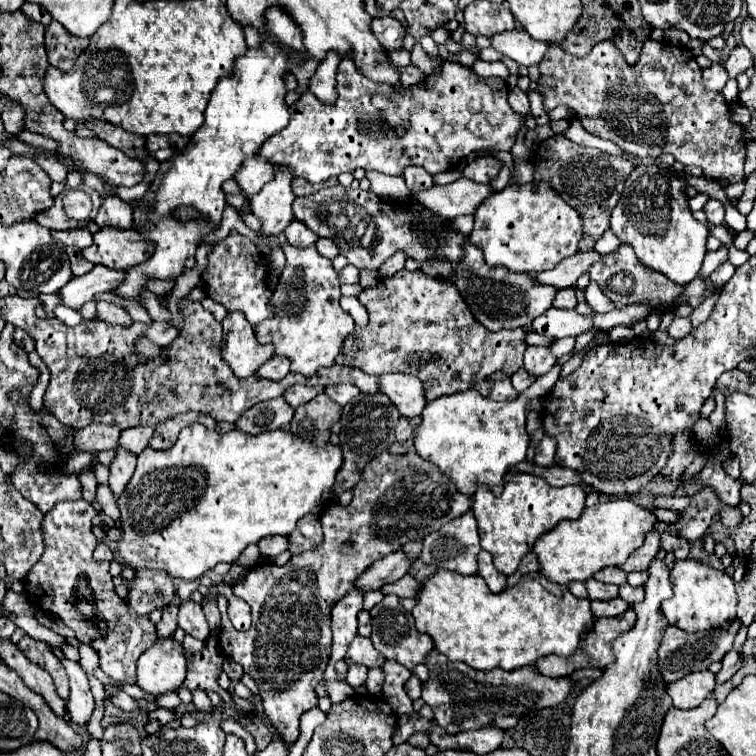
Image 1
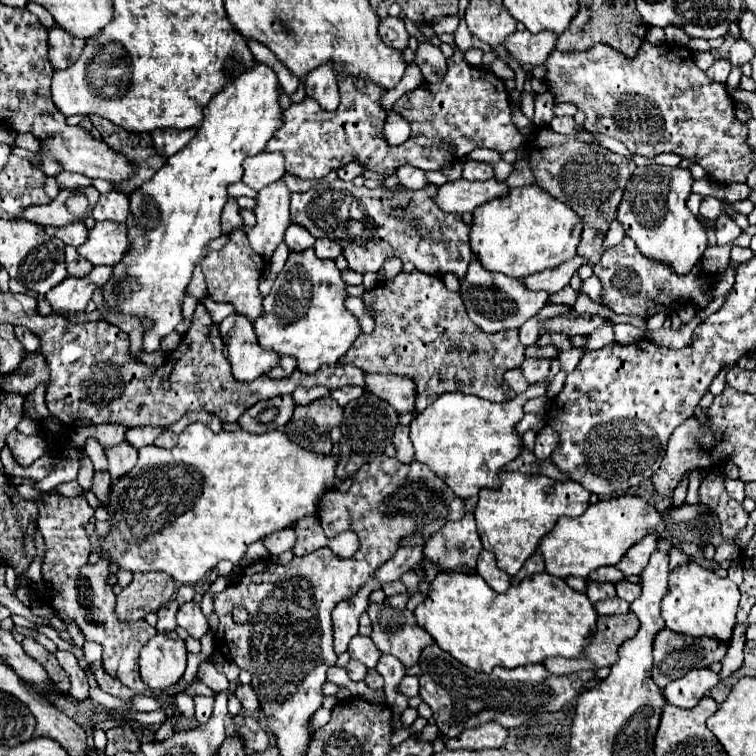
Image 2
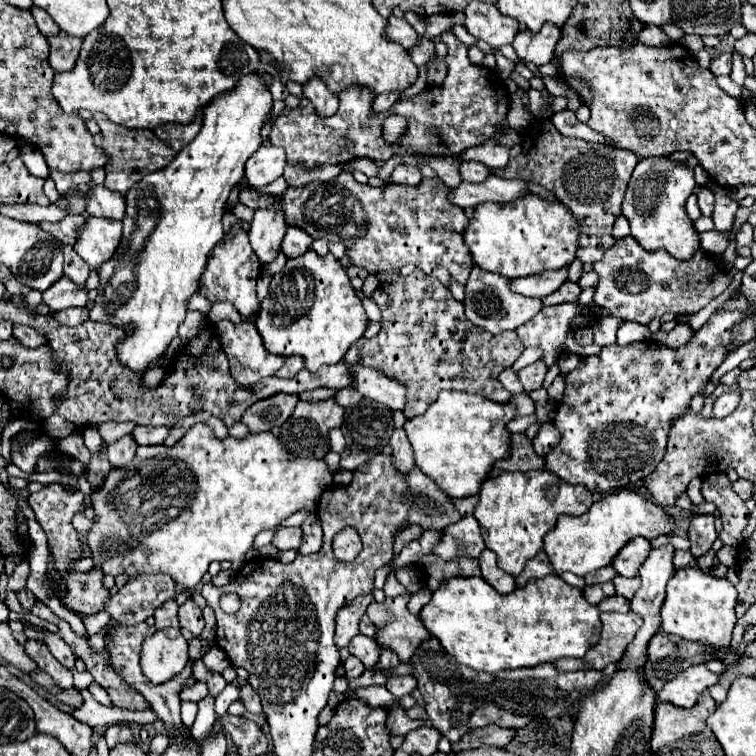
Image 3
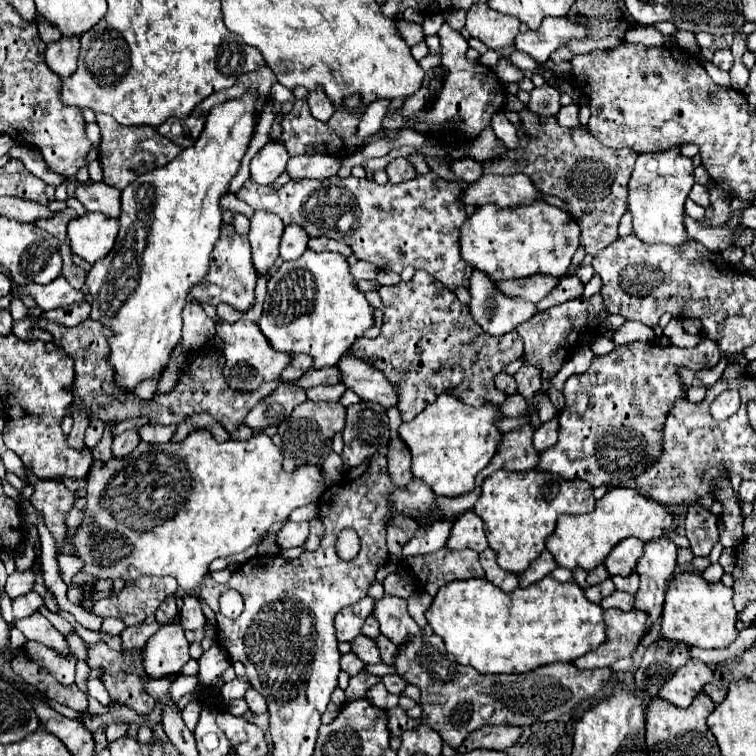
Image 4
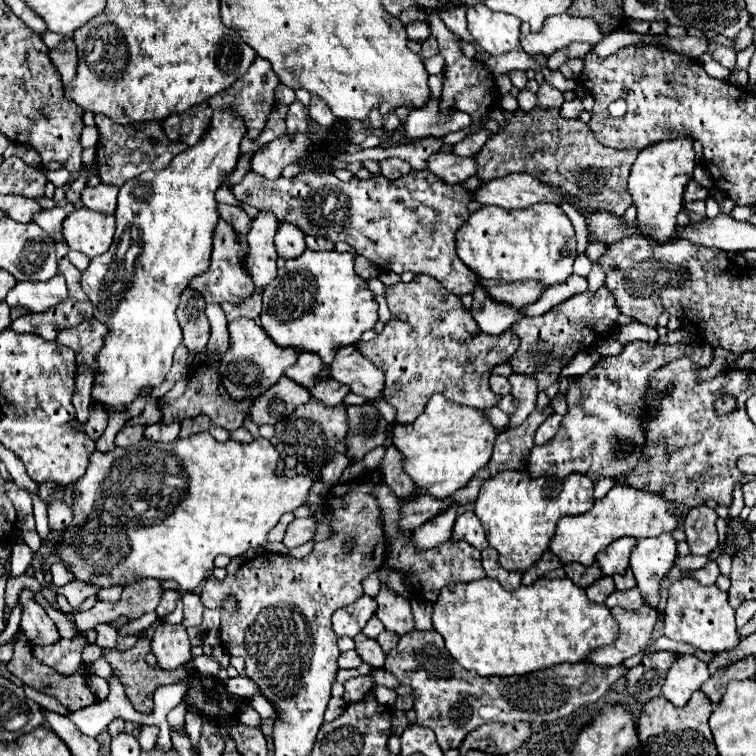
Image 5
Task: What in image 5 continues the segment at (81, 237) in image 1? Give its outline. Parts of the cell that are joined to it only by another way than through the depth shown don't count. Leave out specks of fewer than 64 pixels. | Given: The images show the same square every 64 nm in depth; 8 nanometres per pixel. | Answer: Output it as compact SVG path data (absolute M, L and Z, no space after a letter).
M54 206L52 210L44 210L38 216L34 216L34 222L56 242L62 242L62 222L72 212L72 206Z

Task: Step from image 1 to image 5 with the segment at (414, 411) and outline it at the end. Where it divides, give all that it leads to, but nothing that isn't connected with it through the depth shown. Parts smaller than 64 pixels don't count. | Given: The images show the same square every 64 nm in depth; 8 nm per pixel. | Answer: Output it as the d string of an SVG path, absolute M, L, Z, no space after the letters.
M354 346L340 348L334 364L330 364L332 378L350 386L354 394L364 396L368 402L382 400L384 390L384 376L382 372L370 364Z

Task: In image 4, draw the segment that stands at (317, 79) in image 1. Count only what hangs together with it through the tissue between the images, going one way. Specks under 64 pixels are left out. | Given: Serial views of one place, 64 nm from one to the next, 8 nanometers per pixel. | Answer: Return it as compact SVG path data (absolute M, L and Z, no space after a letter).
M316 88L316 92L310 92L308 94L308 104L310 104L310 110L312 110L312 116L316 120L330 120L330 116L336 112L334 104L330 102L330 98L326 96L326 92L322 88Z

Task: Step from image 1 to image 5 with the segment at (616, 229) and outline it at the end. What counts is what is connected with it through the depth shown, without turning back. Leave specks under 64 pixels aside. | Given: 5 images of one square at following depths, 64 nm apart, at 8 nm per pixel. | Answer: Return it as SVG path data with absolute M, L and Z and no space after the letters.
M678 138L662 142L642 150L632 166L628 192L632 194L632 204L638 212L638 226L644 236L650 236L656 242L672 242L678 238L676 216L682 210L682 196L686 184L692 180L694 170L694 150L690 138Z

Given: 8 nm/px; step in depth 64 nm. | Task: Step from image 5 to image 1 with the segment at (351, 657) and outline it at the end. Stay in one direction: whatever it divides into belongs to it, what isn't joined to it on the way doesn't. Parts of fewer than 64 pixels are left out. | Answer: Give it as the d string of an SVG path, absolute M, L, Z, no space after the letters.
M354 664L354 668L348 668L348 676L346 676L346 682L352 686L352 688L358 688L366 682L366 674L368 674L368 668L358 668Z

